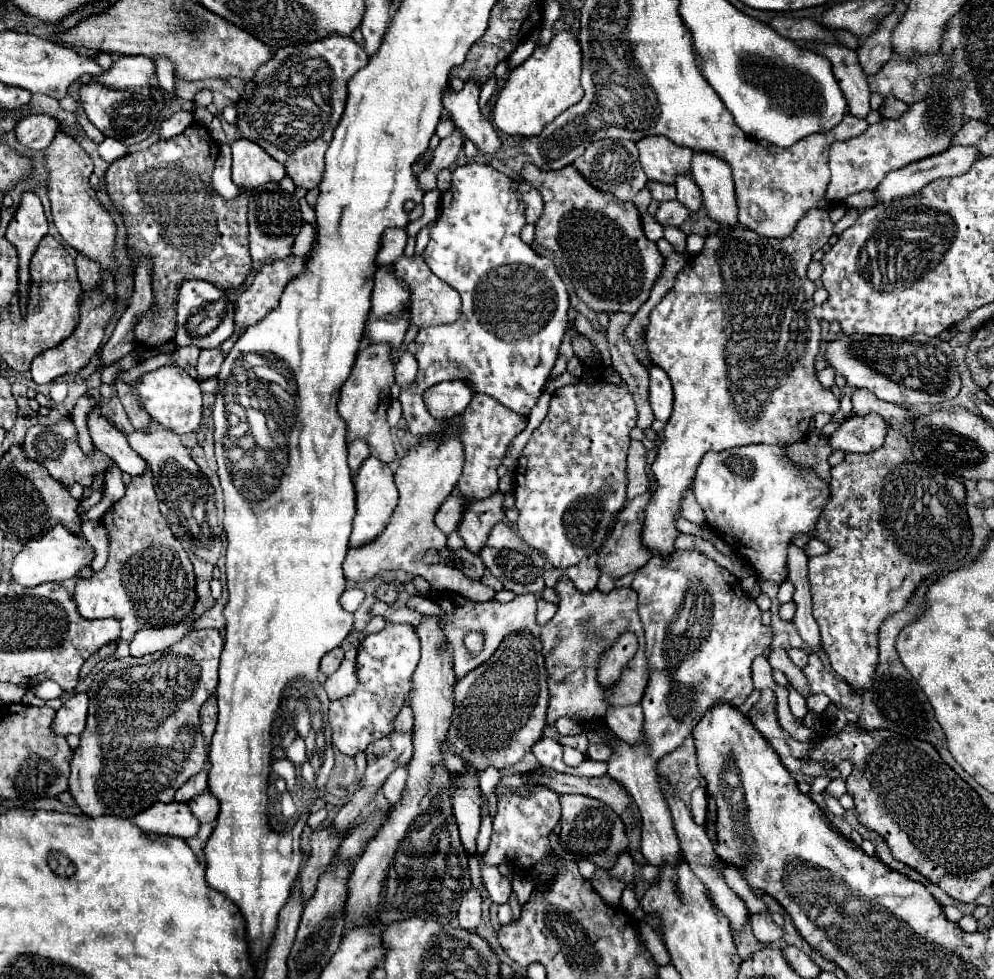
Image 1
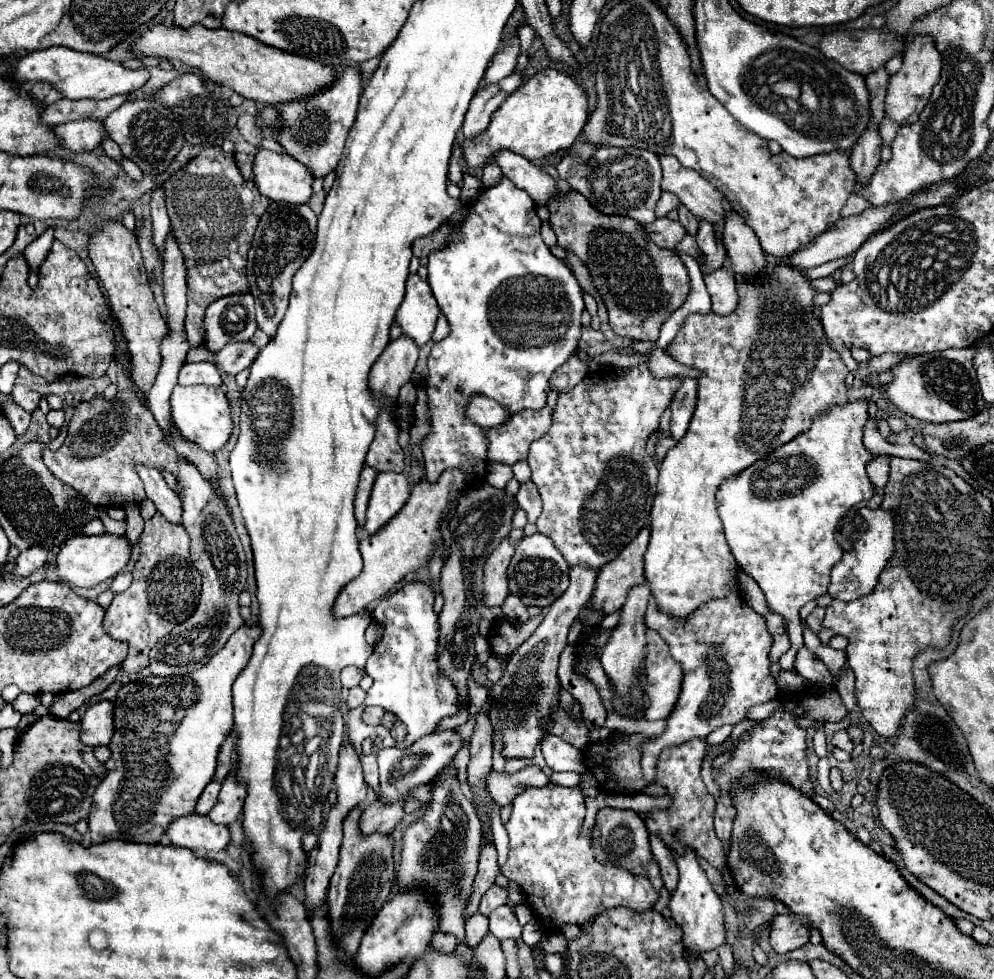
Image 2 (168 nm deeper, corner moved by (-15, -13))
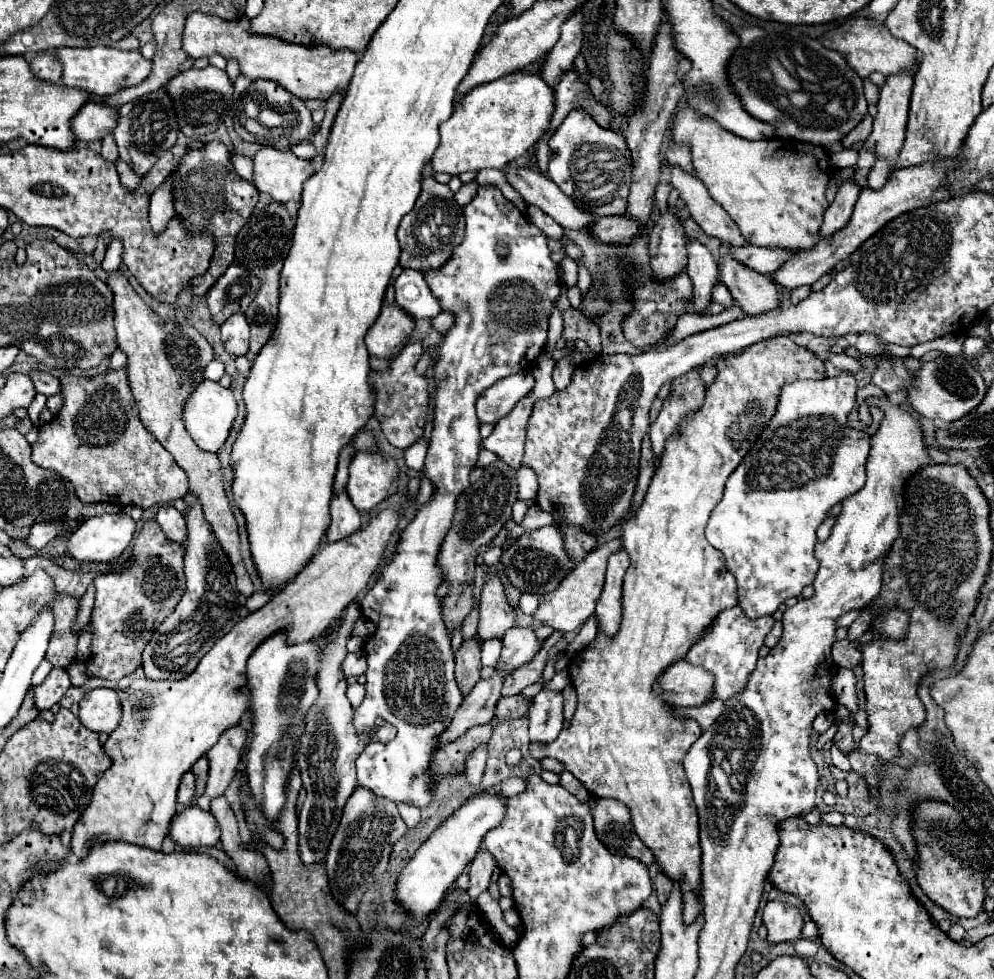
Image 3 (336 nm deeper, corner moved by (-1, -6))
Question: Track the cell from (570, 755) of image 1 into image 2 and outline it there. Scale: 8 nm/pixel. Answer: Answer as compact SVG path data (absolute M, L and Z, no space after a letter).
M562 772L562 774L552 774L550 776L550 780L554 782L554 784L560 784L560 786L578 786L578 780L580 780L582 776L580 774L576 774L576 772Z

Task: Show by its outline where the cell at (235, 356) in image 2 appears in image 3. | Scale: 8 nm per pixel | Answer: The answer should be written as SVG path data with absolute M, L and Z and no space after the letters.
M234 313L222 325L222 341L232 355L248 355L248 321L244 313Z

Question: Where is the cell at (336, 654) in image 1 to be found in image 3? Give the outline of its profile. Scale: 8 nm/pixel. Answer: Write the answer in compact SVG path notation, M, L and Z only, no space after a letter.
M350 653L344 663L342 663L342 669L346 675L354 675L354 677L360 677L366 673L366 655L364 653Z

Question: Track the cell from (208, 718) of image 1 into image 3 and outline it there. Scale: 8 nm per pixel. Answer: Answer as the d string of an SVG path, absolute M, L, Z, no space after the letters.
M202 757L194 763L192 767L192 773L196 777L196 791L194 791L194 799L204 795L204 789L206 789L206 779L208 779L208 759Z

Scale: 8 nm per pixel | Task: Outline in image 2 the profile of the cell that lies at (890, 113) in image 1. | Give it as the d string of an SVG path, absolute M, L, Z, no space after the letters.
M920 34L912 38L906 46L902 68L890 78L890 84L886 90L886 114L892 116L892 120L896 120L898 124L914 122L922 112L922 108L926 106L932 86L938 82L940 70L942 70L942 54L938 52L932 36Z

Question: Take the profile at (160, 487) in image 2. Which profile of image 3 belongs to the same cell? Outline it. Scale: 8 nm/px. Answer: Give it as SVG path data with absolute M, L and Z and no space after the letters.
M172 505L160 507L156 521L160 523L166 537L170 537L170 541L184 545L184 541L186 541L186 519L182 517L180 511L176 511Z

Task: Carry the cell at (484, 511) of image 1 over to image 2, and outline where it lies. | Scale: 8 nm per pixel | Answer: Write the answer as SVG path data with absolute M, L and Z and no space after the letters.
M504 538L484 564L484 604L500 606L508 594L506 568L514 554L514 544Z

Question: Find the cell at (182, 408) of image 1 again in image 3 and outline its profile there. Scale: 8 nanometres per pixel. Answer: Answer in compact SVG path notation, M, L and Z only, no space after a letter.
M204 381L184 405L184 421L186 421L188 433L194 437L198 447L202 447L204 451L212 451L212 453L218 453L224 447L236 415L238 415L238 403L234 399L232 389L222 387L216 381Z

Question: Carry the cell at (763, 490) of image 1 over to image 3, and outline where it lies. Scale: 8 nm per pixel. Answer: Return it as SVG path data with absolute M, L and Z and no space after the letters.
M846 371L820 381L810 379L784 385L768 427L726 481L724 497L708 521L706 539L724 555L726 567L736 579L738 605L750 619L774 615L786 599L798 597L802 589L814 581L818 571L818 561L814 557L818 525L836 503L862 489L866 481L864 465L870 449L870 435L848 425L848 413L856 403L856 391L856 377Z

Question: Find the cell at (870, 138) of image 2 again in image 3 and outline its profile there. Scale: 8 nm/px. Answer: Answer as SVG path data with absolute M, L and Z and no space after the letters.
M852 179L840 183L834 203L824 213L824 223L820 227L822 239L830 239L836 231L840 231L850 221L858 193L860 193L860 187L856 187Z

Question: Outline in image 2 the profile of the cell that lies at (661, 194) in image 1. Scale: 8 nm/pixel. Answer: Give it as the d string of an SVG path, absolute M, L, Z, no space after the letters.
M684 204L678 206L678 214L680 214L678 220L684 224L684 228L688 230L688 234L696 234L696 230L698 230L698 220L696 220L696 216L694 216Z

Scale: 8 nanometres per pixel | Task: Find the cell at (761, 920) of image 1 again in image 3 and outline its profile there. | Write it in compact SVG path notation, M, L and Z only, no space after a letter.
M768 901L764 907L764 925L768 929L770 943L796 941L800 939L804 919L796 907L780 901Z

